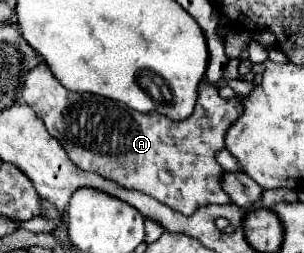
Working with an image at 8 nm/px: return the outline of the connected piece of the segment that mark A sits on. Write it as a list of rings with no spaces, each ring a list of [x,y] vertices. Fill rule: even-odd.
[[[47,63],[37,65],[25,75],[23,99],[29,107],[33,107],[35,115],[43,121],[45,129],[65,147],[71,161],[83,171],[99,173],[101,177],[111,179],[125,189],[135,189],[145,195],[151,195],[163,205],[169,205],[171,209],[183,215],[191,215],[201,205],[229,203],[227,193],[219,185],[219,177],[223,169],[217,163],[215,155],[217,151],[225,149],[225,133],[231,127],[233,119],[241,115],[241,99],[237,97],[229,101],[221,99],[217,89],[207,81],[201,81],[199,101],[195,105],[193,115],[185,121],[171,121],[157,113],[137,113],[125,107],[123,103],[119,105],[117,101],[111,101],[99,95],[71,93],[51,75],[51,69],[47,67]]]

